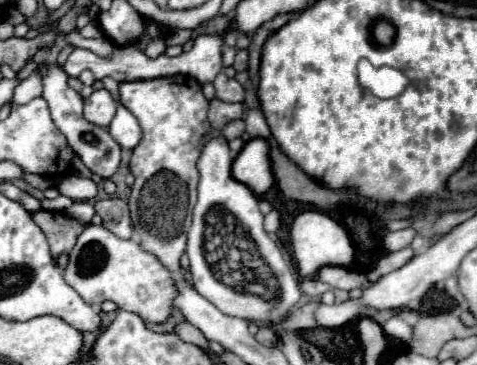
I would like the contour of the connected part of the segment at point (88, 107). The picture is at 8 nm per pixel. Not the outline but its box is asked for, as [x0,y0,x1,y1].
[85,90,115,126]

